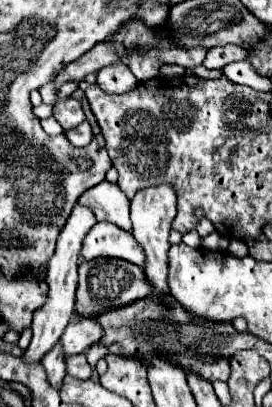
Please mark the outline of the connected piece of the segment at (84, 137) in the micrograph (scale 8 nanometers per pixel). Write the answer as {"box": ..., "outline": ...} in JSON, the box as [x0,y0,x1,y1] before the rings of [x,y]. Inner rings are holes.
{"box":[64,121,92,147],"outline":[[[84,121],[84,123],[80,123],[76,129],[72,129],[72,131],[68,131],[68,133],[64,133],[68,139],[70,139],[70,143],[72,145],[76,145],[76,147],[86,147],[90,141],[92,141],[92,127],[90,127],[90,123],[88,121]]]}

